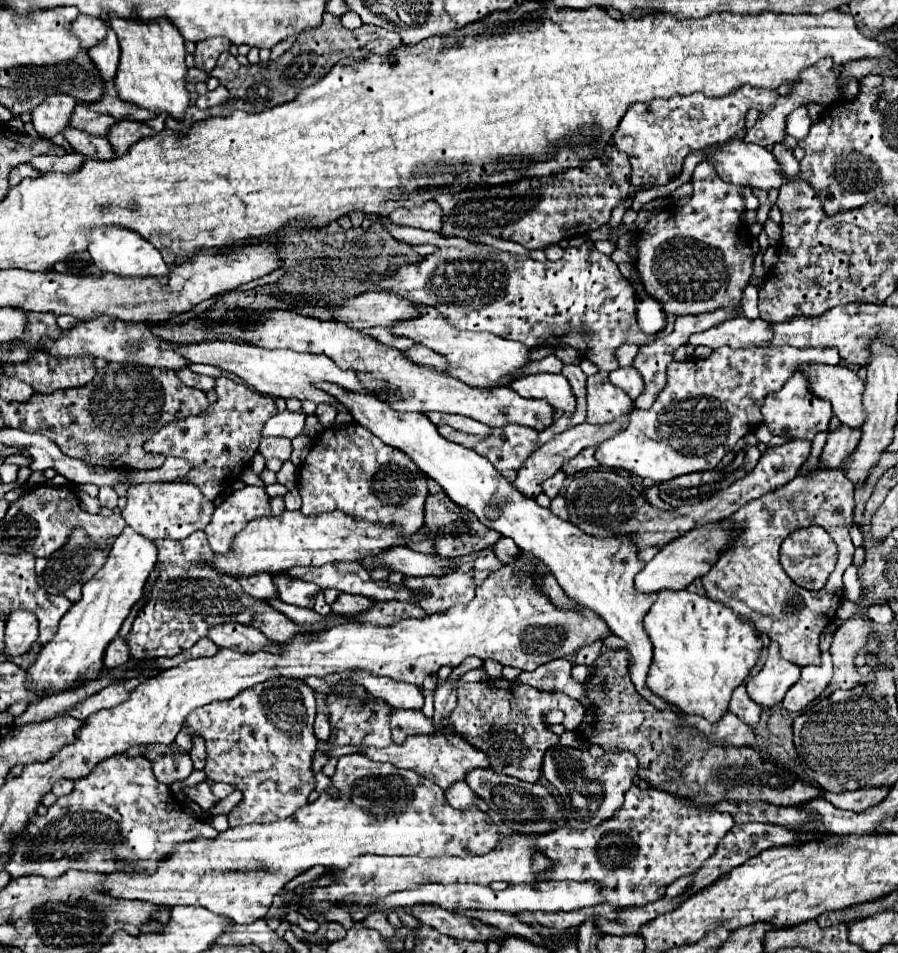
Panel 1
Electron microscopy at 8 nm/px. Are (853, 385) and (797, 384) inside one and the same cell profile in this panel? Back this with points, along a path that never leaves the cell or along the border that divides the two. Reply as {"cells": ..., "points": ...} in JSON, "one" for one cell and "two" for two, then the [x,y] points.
{"cells":"two","points":[[797,371],[803,371],[808,376],[811,390],[817,396],[831,403],[834,415]]}

